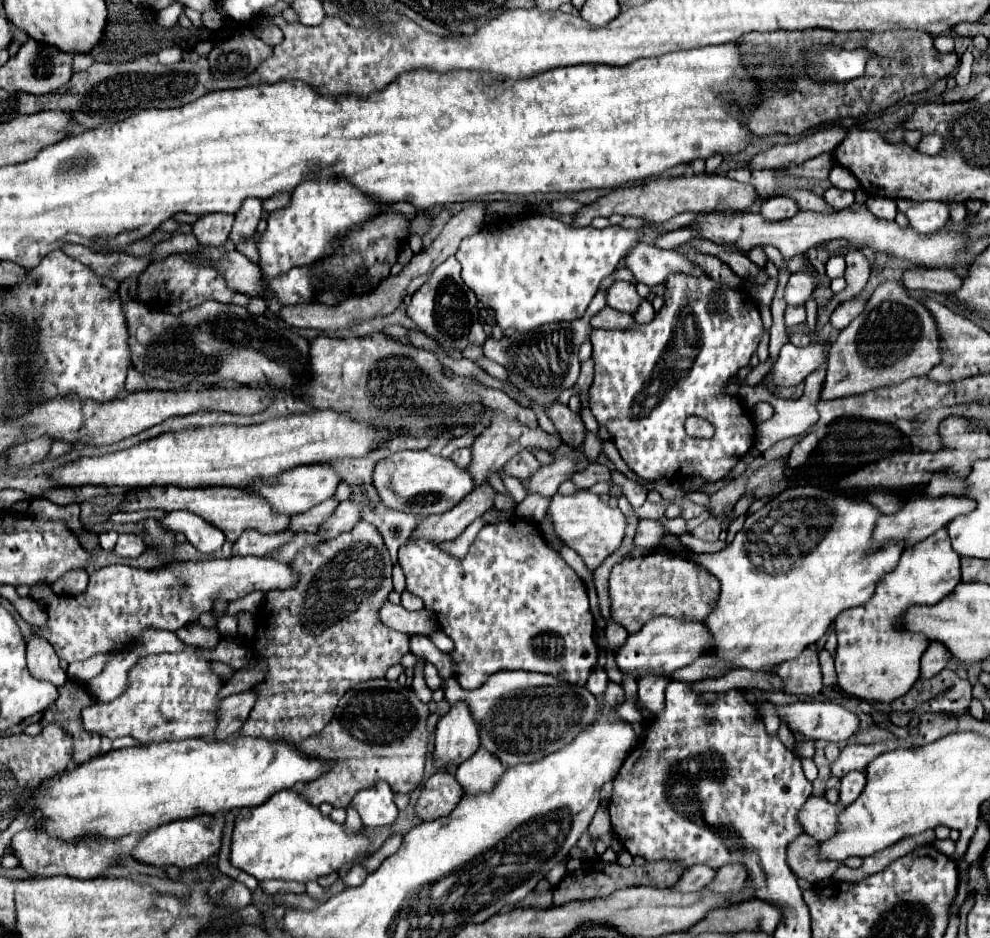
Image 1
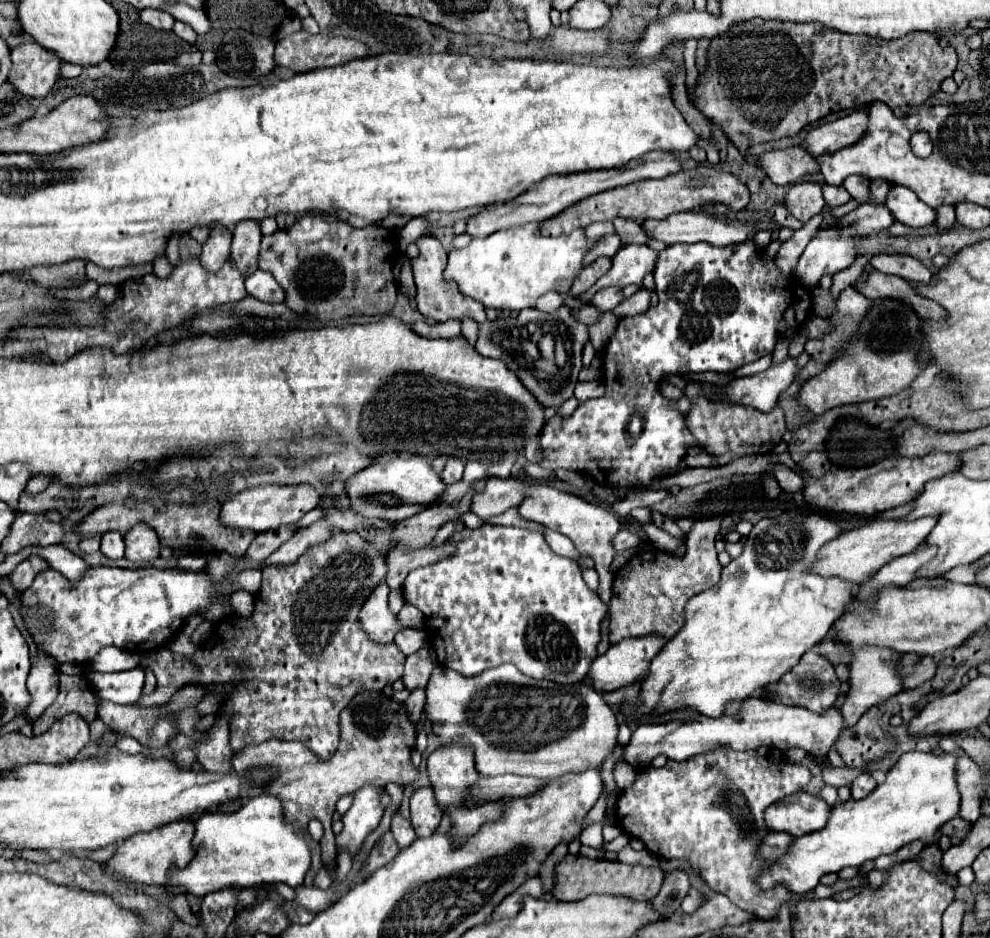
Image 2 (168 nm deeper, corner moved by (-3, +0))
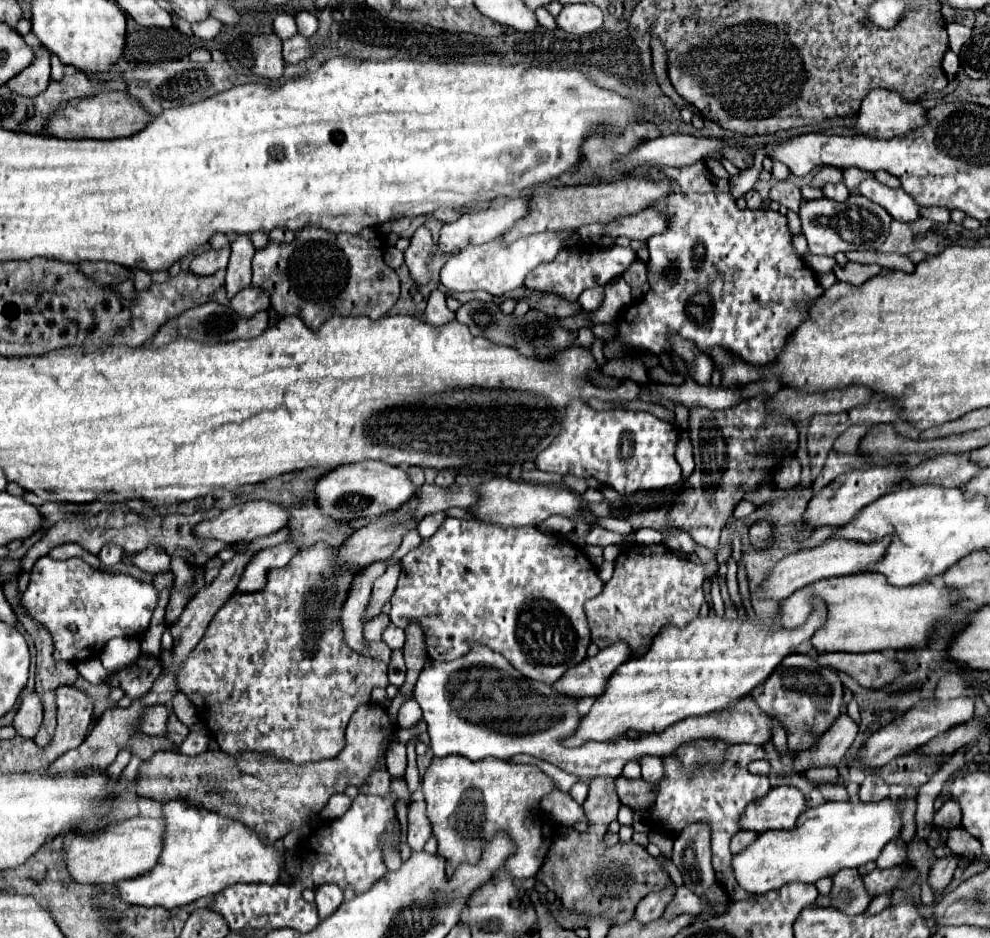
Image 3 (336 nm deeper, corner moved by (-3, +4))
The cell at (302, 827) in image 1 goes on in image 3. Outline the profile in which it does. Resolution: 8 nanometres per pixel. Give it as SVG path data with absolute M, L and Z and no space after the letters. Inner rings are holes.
M181 799L167 801L163 805L163 817L167 821L167 833L163 839L161 859L151 873L117 885L125 903L173 909L189 905L201 897L221 893L237 883L275 885L279 881L285 853L283 849L277 849L275 843L261 839L253 827L247 827L233 817L201 809L197 805L187 805Z

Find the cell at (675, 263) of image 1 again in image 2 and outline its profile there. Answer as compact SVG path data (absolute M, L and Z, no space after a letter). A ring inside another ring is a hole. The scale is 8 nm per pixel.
M625 245L613 255L613 267L595 283L591 289L579 295L581 301L589 301L603 287L625 287L625 285L641 285L643 277L655 269L657 253L647 245Z

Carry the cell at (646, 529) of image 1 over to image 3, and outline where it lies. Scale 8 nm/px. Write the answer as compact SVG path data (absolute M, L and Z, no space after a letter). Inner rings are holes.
M595 525L587 539L585 539L587 545L597 545L597 547L607 547L607 545L621 545L623 543L623 535L621 533L615 533L615 531L609 531L609 529L603 529L599 525Z

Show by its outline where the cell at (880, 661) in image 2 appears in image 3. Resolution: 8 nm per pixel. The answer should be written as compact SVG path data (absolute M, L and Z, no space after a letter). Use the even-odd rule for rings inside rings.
M841 713L831 725L831 729L821 735L821 743L815 751L801 751L795 755L795 771L803 773L813 765L837 767L837 763L843 761L843 755L849 745L853 745L857 731L857 723L847 713Z

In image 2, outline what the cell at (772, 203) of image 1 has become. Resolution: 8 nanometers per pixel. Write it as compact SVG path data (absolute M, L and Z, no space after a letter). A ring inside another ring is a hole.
M807 181L807 183L793 185L785 201L793 217L797 217L801 223L807 223L813 215L819 215L825 205L821 203L821 183Z

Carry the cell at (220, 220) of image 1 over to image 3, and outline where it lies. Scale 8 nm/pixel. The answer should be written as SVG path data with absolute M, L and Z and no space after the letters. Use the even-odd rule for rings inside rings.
M221 247L219 251L209 249L203 255L197 255L189 269L195 275L213 275L219 269L225 269L227 261L229 261L229 247Z

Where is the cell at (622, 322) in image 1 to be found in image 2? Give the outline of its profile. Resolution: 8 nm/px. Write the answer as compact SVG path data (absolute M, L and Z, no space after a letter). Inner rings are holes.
M583 305L581 309L573 309L575 311L575 319L585 323L585 325L591 325L591 323L597 323L599 317L601 317L601 311L597 311L593 305Z

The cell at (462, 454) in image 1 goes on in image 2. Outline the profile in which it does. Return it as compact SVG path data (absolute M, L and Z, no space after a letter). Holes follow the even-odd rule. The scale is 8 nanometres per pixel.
M451 457L451 459L447 461L447 465L445 465L445 469L441 471L441 479L443 479L443 483L447 483L447 485L457 483L457 481L463 477L463 467L465 467L465 463L463 463L461 459Z

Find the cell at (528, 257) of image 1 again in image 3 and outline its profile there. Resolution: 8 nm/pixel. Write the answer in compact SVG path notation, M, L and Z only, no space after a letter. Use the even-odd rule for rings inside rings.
M573 229L531 235L525 239L517 239L511 245L505 245L501 237L497 237L485 245L465 247L459 253L451 255L449 261L443 265L441 283L449 291L487 291L491 295L505 295L515 289L521 289L529 271L533 271L541 263L551 263L559 255L565 243L563 233L571 235Z

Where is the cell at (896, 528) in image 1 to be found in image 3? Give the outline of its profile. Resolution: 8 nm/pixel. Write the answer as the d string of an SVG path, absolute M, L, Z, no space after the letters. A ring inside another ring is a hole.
M885 535L883 539L869 541L869 543L829 537L813 549L803 549L803 551L797 551L793 555L787 555L775 565L769 579L763 583L763 597L773 597L773 599L781 601L781 599L787 599L793 591L803 589L803 587L807 587L815 581L821 581L821 579L867 573L869 565L875 565L885 557L889 543L891 543L891 535Z

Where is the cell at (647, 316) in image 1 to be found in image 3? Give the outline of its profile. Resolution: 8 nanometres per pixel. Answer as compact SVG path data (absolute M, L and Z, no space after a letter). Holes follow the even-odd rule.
M637 259L633 263L633 267L629 267L625 273L623 273L623 279L633 287L633 289L641 289L645 283L647 283L647 267Z

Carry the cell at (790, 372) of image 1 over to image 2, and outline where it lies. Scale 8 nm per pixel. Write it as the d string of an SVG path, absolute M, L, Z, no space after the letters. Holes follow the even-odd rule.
M789 357L785 363L769 367L763 373L733 379L729 385L719 389L719 401L741 403L745 407L755 407L759 411L771 411L783 393L795 379L797 365Z

